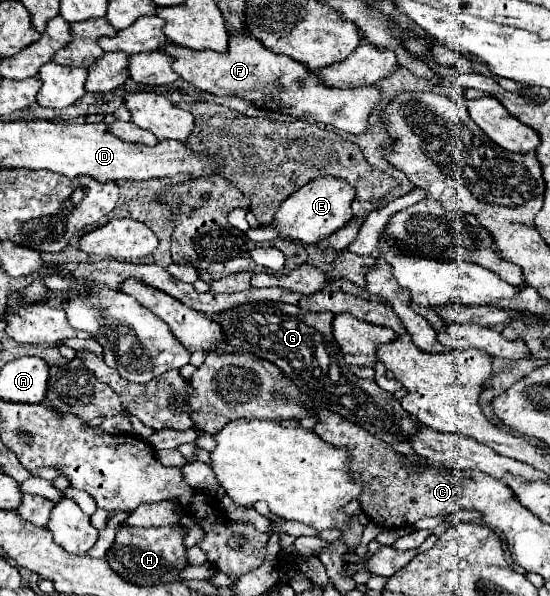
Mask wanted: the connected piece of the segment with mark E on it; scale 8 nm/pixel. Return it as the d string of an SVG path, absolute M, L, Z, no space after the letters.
M315 178L313 182L305 184L301 190L291 194L281 204L271 224L249 228L247 236L253 242L285 238L285 240L299 240L303 244L317 244L319 240L335 234L339 228L343 228L353 218L351 202L353 202L351 186L345 186L345 182L341 182L339 178Z

